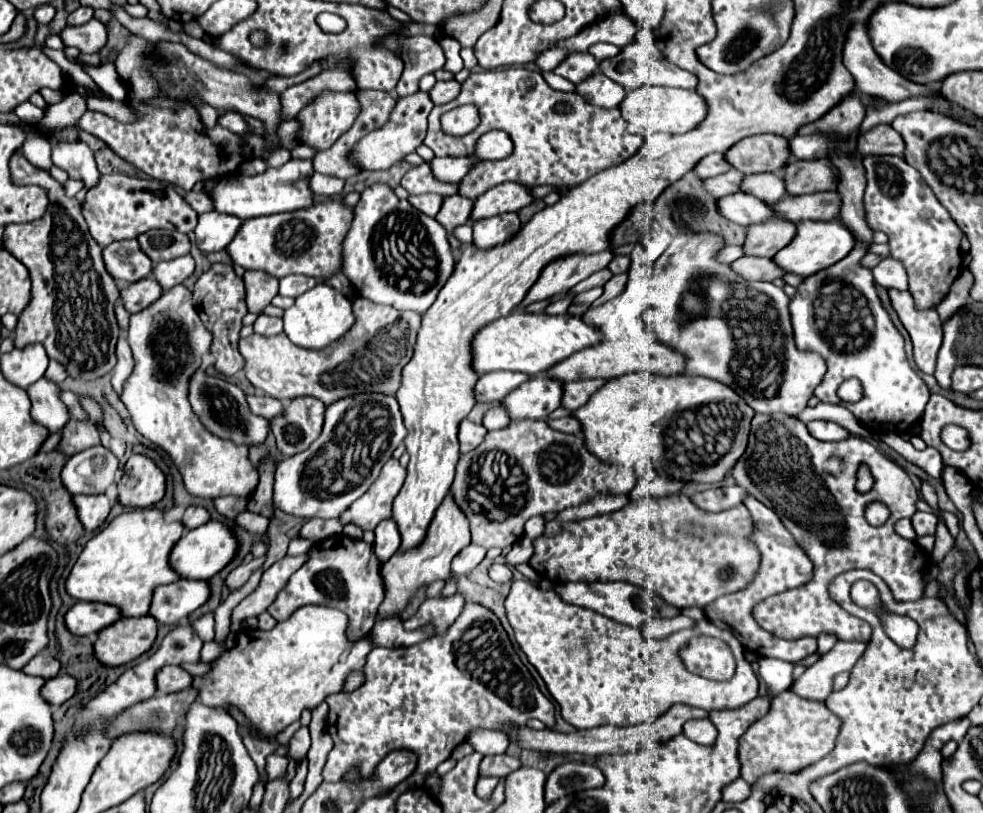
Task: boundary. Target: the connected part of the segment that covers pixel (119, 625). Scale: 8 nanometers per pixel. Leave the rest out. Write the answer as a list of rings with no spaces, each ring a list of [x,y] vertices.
[[[151,616],[119,618],[97,634],[93,654],[103,666],[121,666],[145,654],[157,638],[157,622]]]

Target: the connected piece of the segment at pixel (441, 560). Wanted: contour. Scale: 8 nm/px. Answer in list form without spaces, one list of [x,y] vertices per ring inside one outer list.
[[[447,494],[447,498],[441,502],[441,506],[437,508],[429,528],[427,528],[427,536],[423,538],[423,542],[415,548],[407,548],[407,550],[397,550],[385,564],[383,564],[383,578],[385,578],[385,600],[377,610],[375,620],[385,620],[385,618],[399,618],[401,612],[409,606],[411,598],[415,596],[415,592],[421,586],[427,586],[435,580],[447,580],[451,574],[451,560],[453,556],[465,548],[471,542],[469,536],[469,522],[465,518],[465,514],[455,506],[451,494]]]

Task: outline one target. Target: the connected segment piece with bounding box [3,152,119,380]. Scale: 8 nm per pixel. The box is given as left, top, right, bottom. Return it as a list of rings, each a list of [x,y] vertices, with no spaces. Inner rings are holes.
[[[21,152],[13,154],[9,166],[15,186],[51,186],[51,204],[43,218],[5,226],[3,246],[27,266],[33,282],[31,306],[19,316],[15,346],[25,348],[39,342],[45,346],[49,358],[57,360],[69,376],[83,380],[101,378],[117,364],[115,346],[119,336],[113,312],[119,288],[105,270],[101,246],[87,230],[81,204],[75,198],[67,198],[63,186],[49,172],[31,166]]]

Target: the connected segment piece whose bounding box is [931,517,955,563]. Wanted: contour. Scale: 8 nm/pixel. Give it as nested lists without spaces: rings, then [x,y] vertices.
[[[938,517],[936,528],[936,540],[932,551],[932,560],[934,563],[940,562],[940,555],[945,555],[947,547],[955,547],[955,538],[951,536],[942,518]]]

